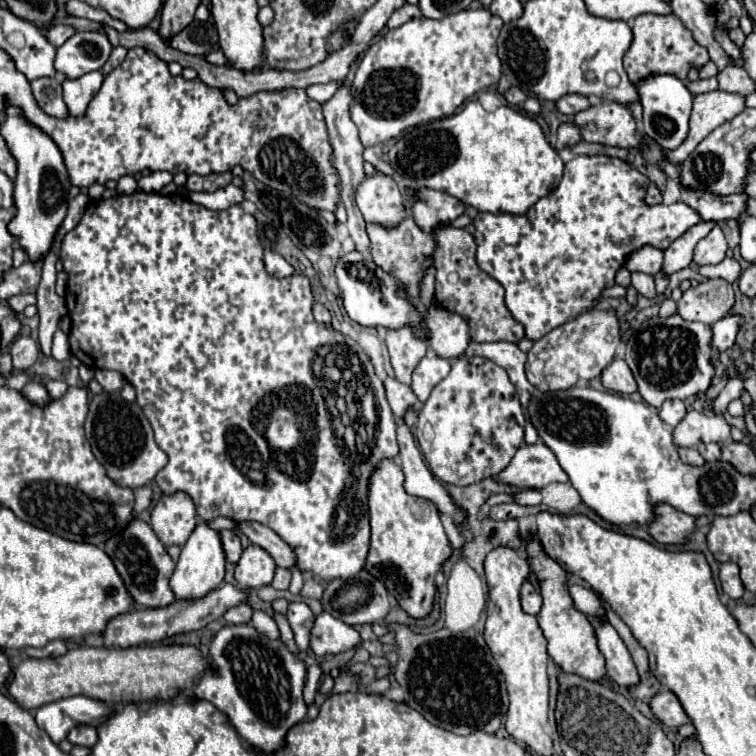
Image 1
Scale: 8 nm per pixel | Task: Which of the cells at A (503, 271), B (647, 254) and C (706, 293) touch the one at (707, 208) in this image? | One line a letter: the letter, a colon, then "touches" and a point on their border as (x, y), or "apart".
A: touches (693, 208)
B: apart
C: apart

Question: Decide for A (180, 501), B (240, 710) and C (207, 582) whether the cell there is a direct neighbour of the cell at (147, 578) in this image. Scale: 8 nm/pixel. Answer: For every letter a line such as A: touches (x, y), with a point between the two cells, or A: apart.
A: touches (155, 534)
B: apart
C: touches (169, 581)

